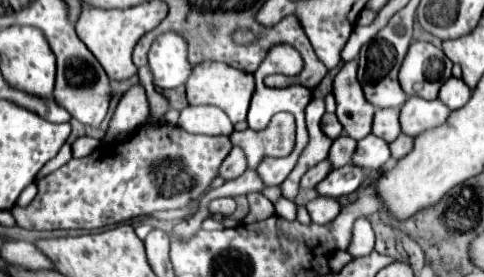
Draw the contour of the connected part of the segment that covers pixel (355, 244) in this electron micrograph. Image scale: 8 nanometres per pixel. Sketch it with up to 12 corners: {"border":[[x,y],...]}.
{"border":[[368,219],[354,223],[348,253],[364,257],[374,251],[374,231]]}

